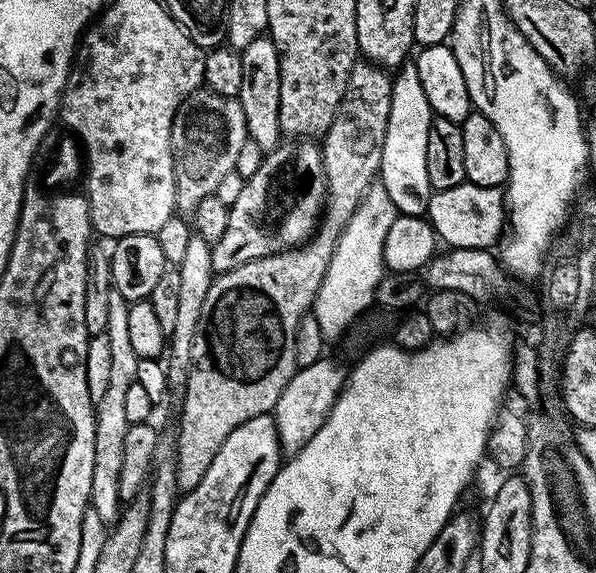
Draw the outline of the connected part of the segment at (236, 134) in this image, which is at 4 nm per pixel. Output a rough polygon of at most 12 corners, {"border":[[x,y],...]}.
{"border":[[200,88],[172,124],[177,212],[193,214],[248,139],[236,97]]}

